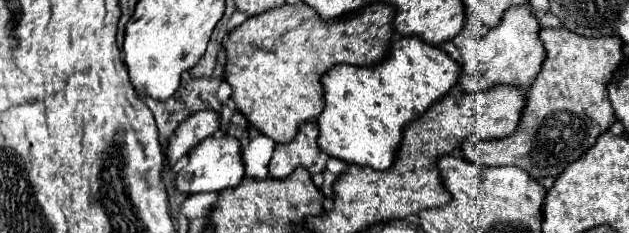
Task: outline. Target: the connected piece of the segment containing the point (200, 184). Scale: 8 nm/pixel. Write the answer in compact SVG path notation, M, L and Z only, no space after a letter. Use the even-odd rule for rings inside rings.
M212 135L194 147L188 155L188 165L180 169L176 177L176 187L180 193L204 193L204 191L224 191L240 185L244 179L244 163L240 141L232 135Z

